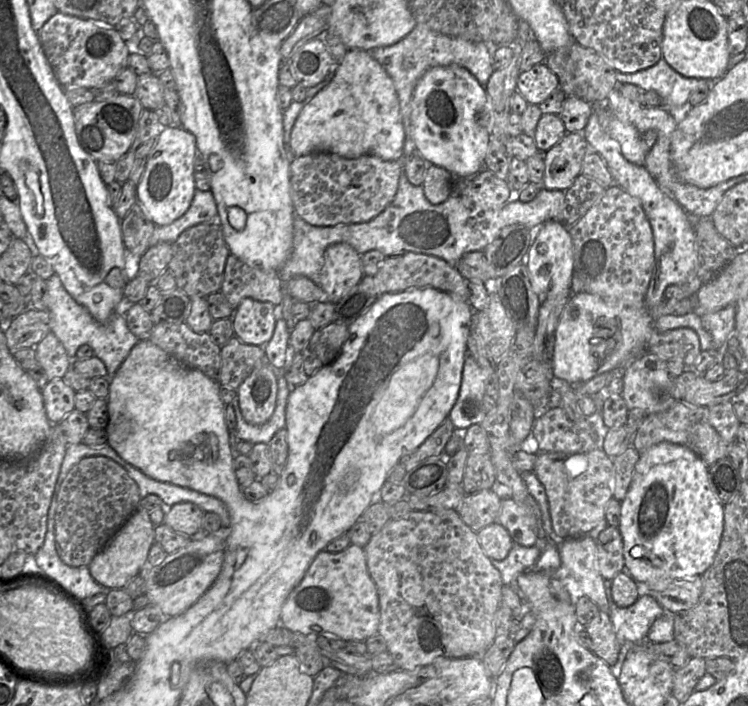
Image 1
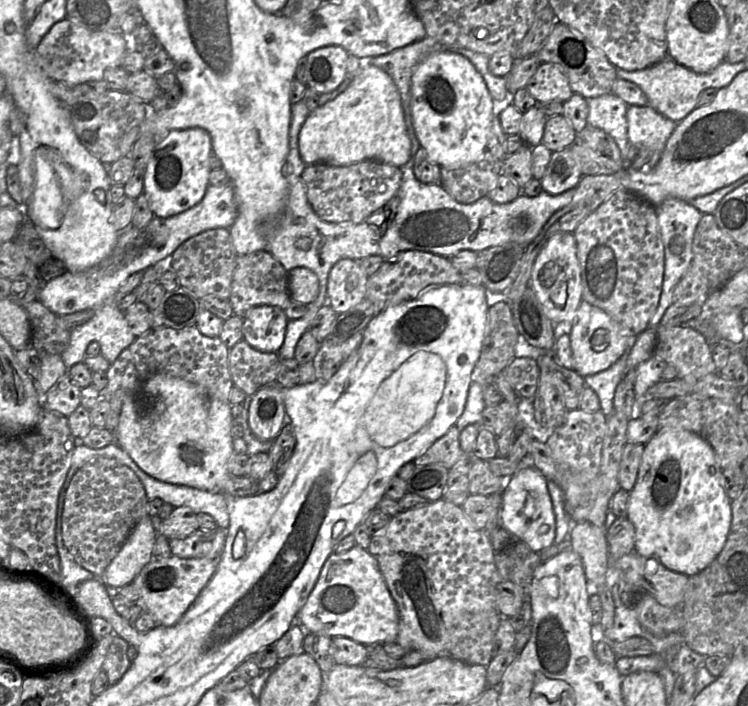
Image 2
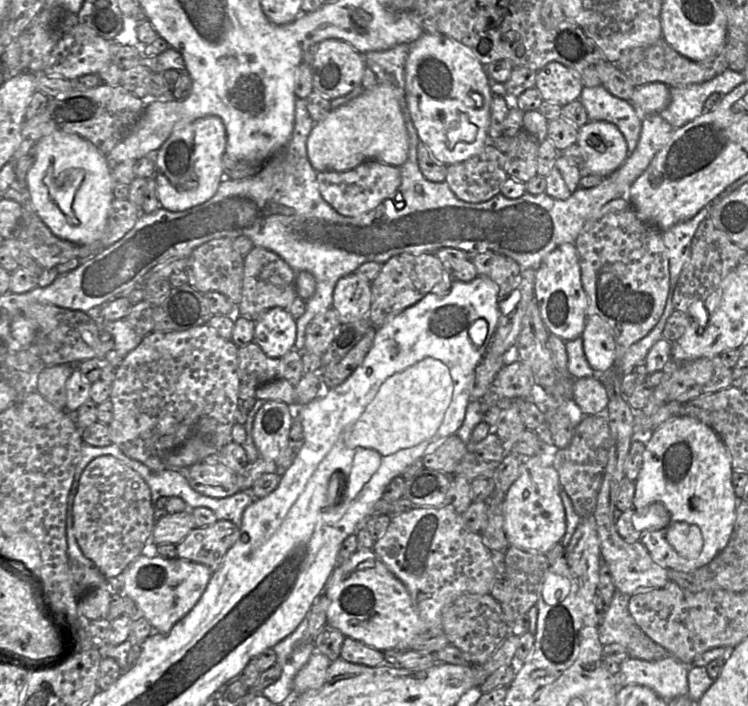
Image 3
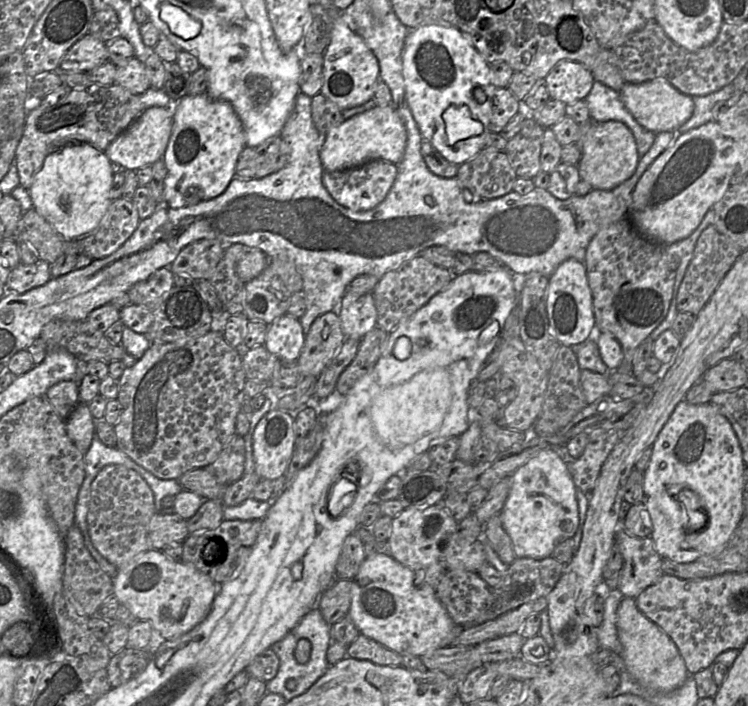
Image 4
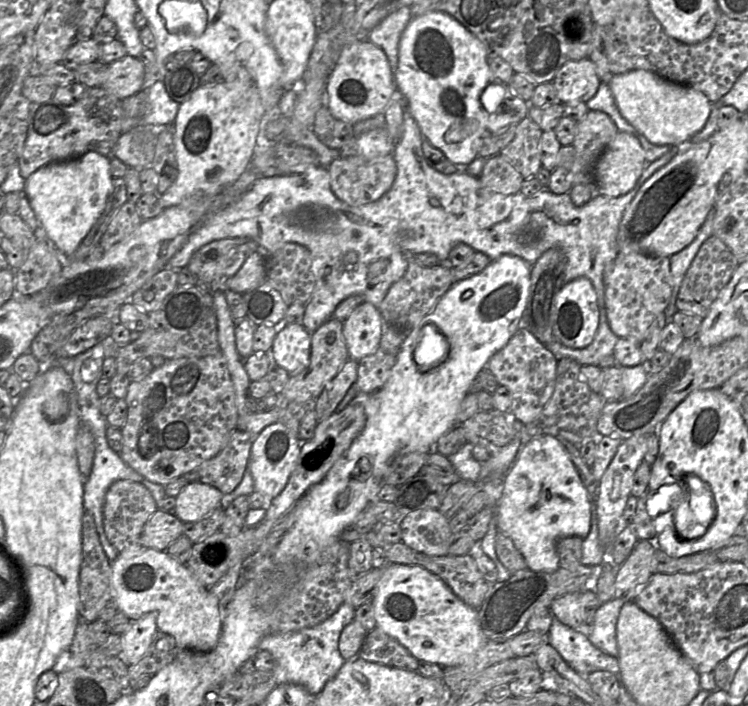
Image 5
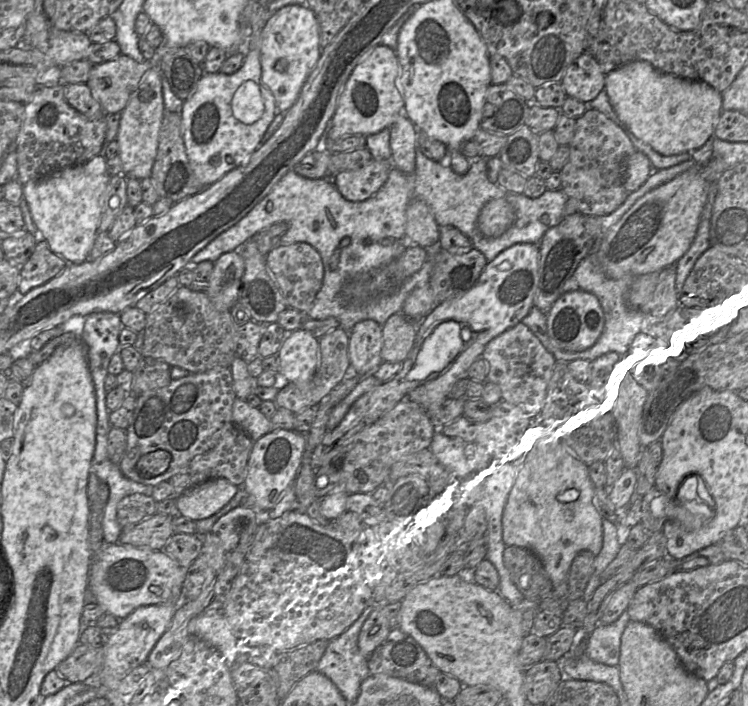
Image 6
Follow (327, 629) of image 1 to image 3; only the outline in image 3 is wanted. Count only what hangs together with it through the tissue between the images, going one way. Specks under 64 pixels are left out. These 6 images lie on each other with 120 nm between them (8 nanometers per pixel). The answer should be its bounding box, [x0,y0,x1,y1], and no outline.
[323,549,426,652]

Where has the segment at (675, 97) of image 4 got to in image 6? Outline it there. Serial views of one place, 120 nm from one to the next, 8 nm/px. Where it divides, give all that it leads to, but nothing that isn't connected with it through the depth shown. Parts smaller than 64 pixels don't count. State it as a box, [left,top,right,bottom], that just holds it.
[604,60,722,156]

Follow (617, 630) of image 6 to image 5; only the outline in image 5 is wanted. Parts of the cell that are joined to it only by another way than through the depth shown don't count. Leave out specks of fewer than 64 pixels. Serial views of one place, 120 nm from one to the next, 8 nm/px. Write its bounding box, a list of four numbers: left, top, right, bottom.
[576,599,623,657]

